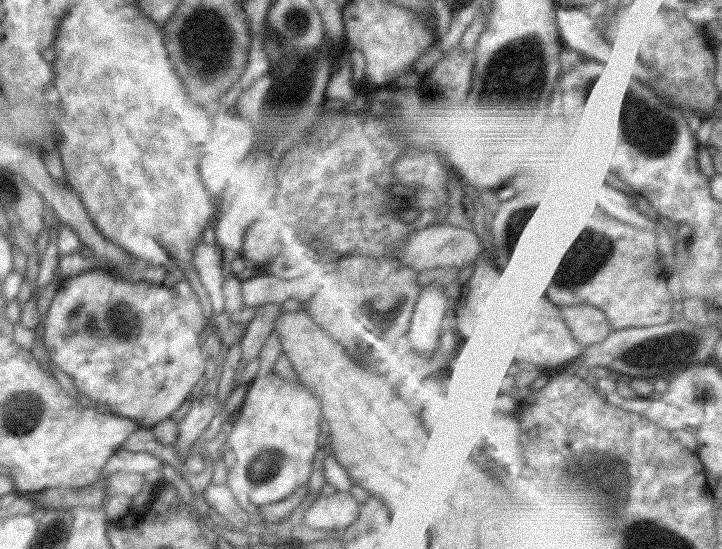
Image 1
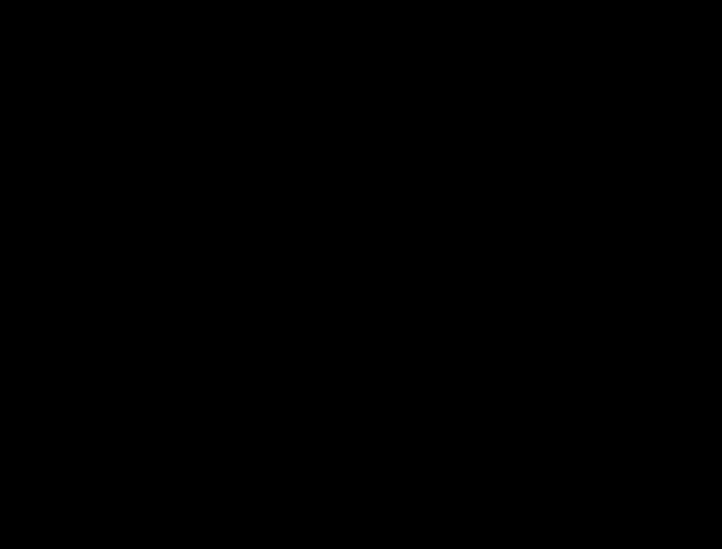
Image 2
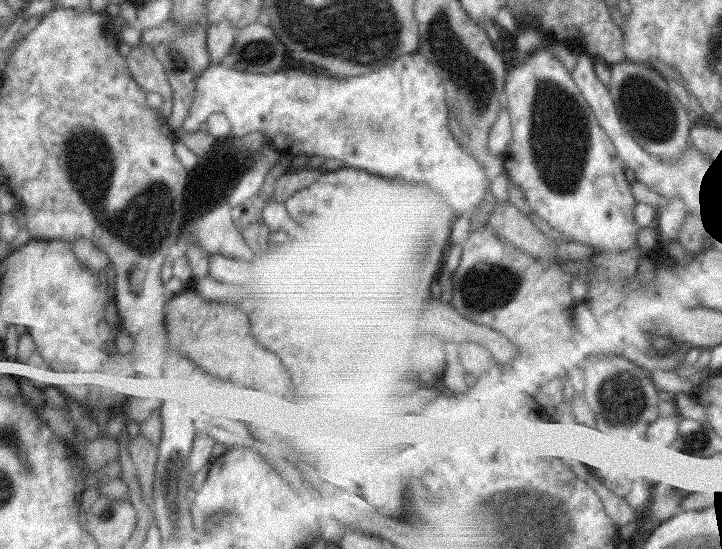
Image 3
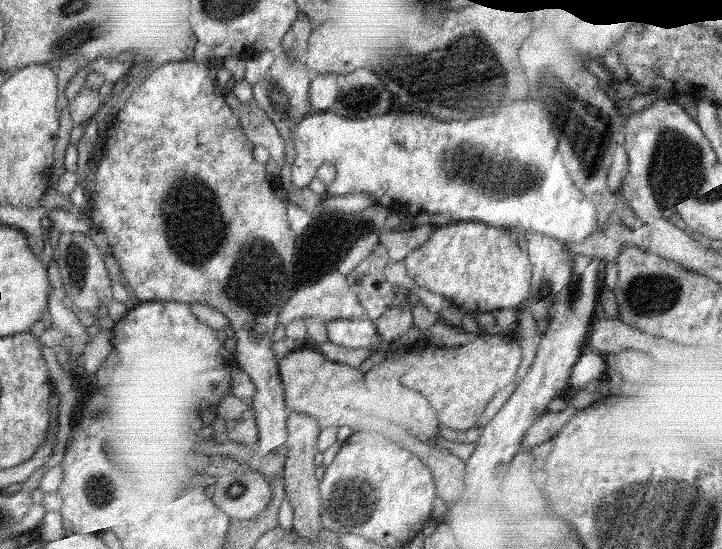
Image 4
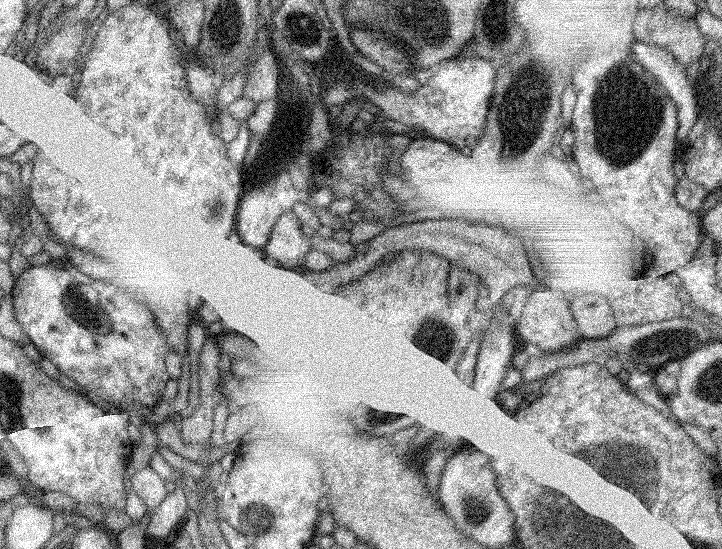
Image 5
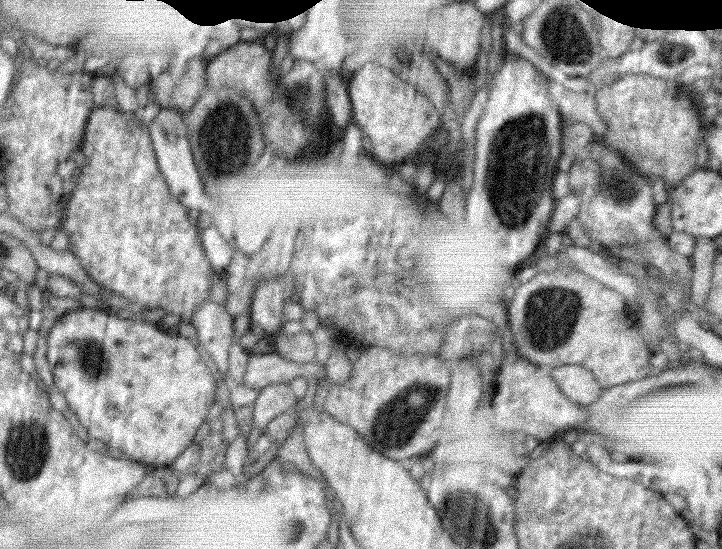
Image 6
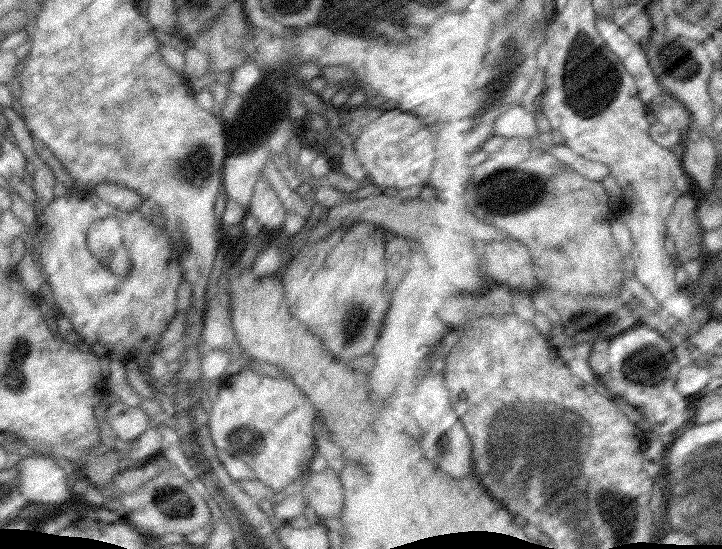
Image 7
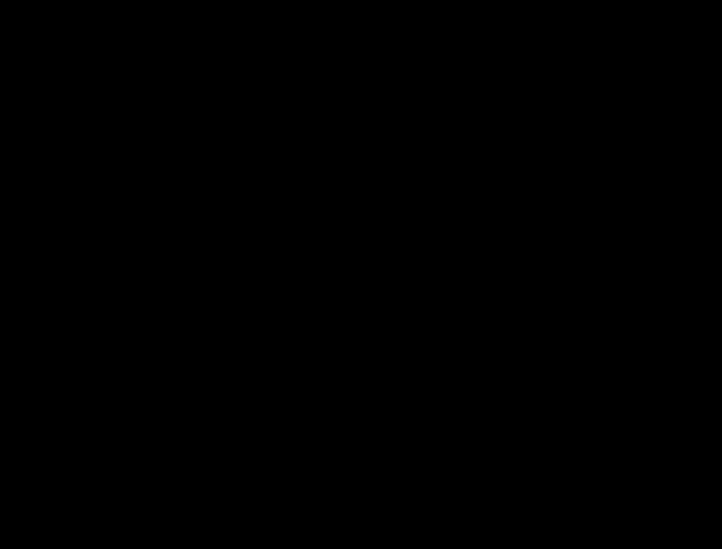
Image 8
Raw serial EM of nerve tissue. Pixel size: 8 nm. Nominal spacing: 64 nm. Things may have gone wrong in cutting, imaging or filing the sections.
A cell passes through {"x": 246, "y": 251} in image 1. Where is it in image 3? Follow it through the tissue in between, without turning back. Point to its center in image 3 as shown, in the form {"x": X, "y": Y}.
{"x": 226, "y": 270}

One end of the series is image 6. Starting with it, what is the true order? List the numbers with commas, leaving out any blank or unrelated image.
6, 1, 5, 7, 3, 4

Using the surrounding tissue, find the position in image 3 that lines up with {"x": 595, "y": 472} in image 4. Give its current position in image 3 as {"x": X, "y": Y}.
{"x": 460, "y": 477}

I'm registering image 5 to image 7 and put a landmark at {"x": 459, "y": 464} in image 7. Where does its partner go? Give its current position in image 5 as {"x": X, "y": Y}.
{"x": 496, "y": 538}

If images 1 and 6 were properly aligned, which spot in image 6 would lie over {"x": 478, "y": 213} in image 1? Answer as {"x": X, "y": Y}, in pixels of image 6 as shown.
{"x": 500, "y": 300}

